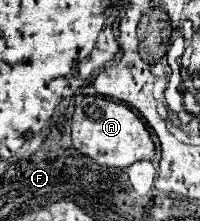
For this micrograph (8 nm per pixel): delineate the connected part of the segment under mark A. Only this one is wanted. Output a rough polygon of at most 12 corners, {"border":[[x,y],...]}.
{"border":[[83,96],[75,150],[109,168],[153,160],[155,144],[129,106]]}

